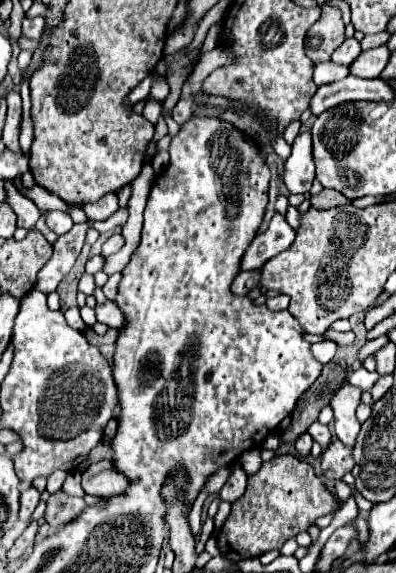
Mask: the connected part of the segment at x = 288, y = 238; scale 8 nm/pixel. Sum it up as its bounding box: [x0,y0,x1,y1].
[240,213,296,271]

